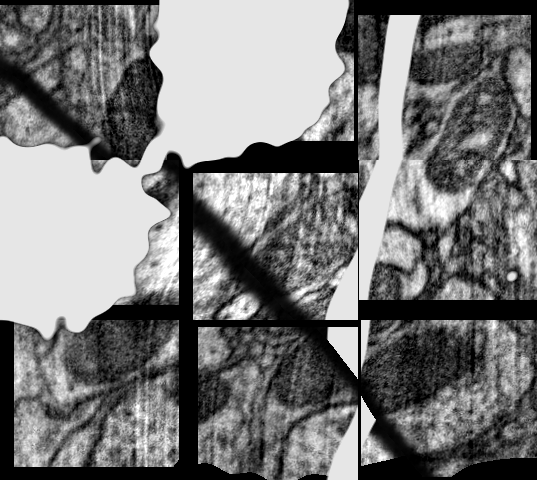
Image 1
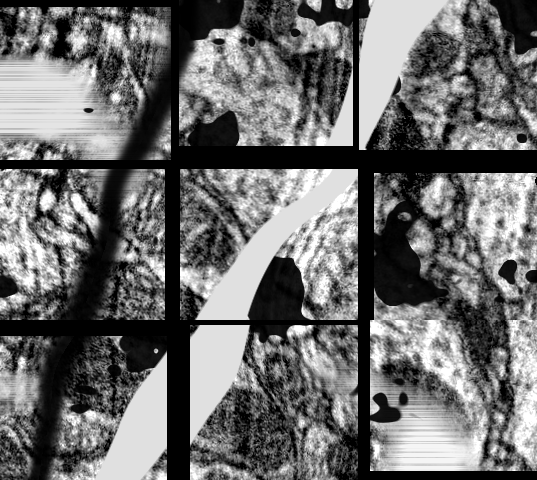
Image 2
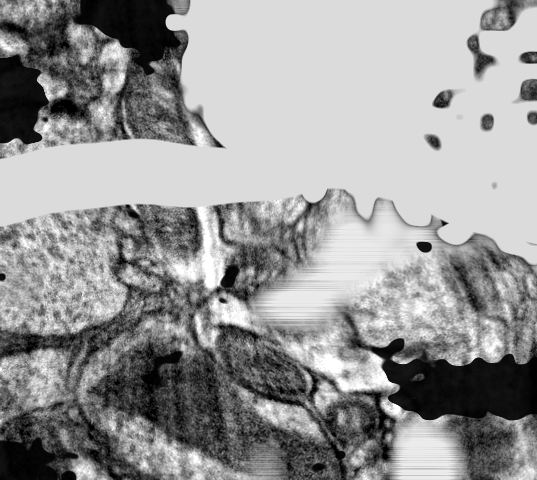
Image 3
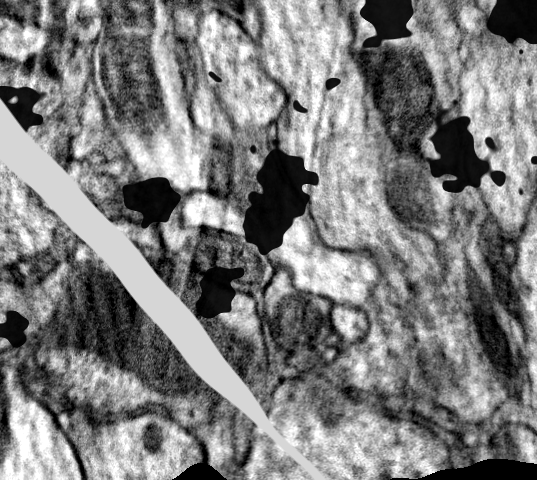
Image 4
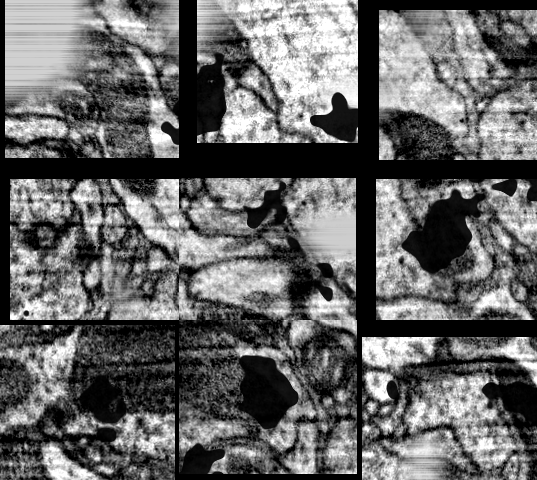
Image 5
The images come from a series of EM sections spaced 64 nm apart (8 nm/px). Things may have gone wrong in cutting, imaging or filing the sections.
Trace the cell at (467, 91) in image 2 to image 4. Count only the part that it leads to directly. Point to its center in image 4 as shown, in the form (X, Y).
(472, 21)

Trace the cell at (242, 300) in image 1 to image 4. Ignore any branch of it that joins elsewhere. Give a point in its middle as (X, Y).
(352, 323)

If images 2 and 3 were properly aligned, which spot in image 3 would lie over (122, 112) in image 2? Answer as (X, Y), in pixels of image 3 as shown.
(167, 95)

